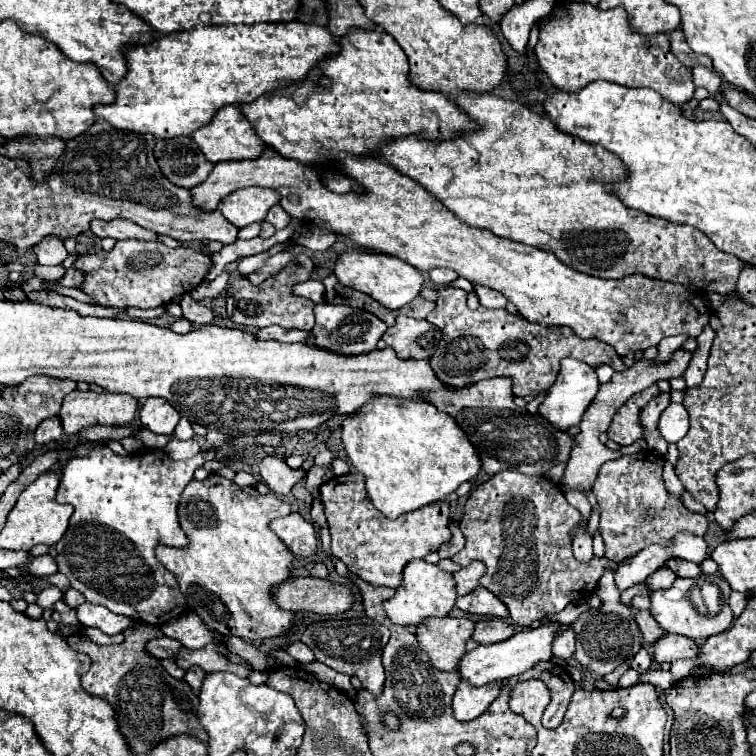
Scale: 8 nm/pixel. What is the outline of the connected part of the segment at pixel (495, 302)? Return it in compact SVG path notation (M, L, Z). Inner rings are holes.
M474 284L474 294L480 298L480 304L484 308L504 308L508 304L508 300L504 300L504 296L492 288L486 288L482 284Z

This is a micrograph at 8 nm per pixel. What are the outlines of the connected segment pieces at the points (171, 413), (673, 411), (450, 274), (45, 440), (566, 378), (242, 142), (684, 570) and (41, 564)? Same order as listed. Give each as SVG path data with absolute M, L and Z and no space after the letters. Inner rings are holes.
M146 398L140 408L142 428L154 434L172 434L178 420L180 414L166 400L160 398Z
M670 404L662 416L660 416L660 424L658 430L660 434L668 440L668 442L678 442L686 436L690 424L688 424L688 412L682 404Z
M436 268L430 272L430 278L434 280L436 286L446 286L446 284L454 282L458 278L458 274L454 270L448 270L448 268Z
M48 418L36 428L36 444L46 446L50 442L58 442L62 438L62 426L58 418Z
M564 358L562 366L560 366L560 372L558 372L558 378L552 384L552 388L546 392L546 398L542 400L542 404L538 408L538 414L544 416L556 430L566 432L568 428L580 424L582 414L586 412L588 404L598 394L598 386L600 386L600 382L598 382L598 376L596 376L594 368L590 368L588 364L584 364L580 360Z
M226 106L222 108L214 120L208 126L198 128L192 138L196 140L196 144L200 146L200 150L204 152L204 156L216 164L222 160L256 160L264 150L266 144L264 140L260 140L260 136L256 134L256 130L252 128L252 124L248 124L246 116L242 116L238 106Z
M674 558L674 560L668 560L668 562L666 562L666 568L672 570L676 576L698 576L698 574L702 574L700 566L692 564L692 562L676 560L676 558Z
M44 554L44 556L38 556L30 562L30 572L34 576L50 576L50 574L56 574L56 562L52 556Z

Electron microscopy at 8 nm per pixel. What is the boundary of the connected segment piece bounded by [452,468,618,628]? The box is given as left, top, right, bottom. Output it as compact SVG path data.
M508 468L468 496L466 516L460 522L466 546L452 560L460 566L472 560L484 562L486 574L480 584L506 604L514 624L528 628L546 612L560 612L570 602L590 598L604 570L618 568L618 562L608 558L594 556L590 562L578 562L572 556L570 532L580 520L580 512L566 502L560 486L546 476L524 476Z

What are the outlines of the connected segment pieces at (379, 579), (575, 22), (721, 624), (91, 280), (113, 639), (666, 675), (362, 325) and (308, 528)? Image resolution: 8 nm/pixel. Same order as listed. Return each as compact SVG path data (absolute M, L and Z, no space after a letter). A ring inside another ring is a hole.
M360 472L330 478L320 486L320 498L324 502L332 536L330 554L342 560L358 578L376 586L398 588L402 582L402 570L410 560L424 558L428 552L436 552L438 546L450 538L450 506L446 502L428 504L416 512L408 512L396 520L390 520L368 502Z
M572 2L568 6L558 4L552 12L552 20L540 26L540 40L534 52L540 62L540 68L548 74L548 78L556 84L556 88L564 92L578 92L590 82L606 80L606 82L614 82L628 88L652 88L658 94L662 94L666 100L670 100L672 104L686 104L694 96L692 70L686 68L672 54L670 36L668 34L656 34L656 36L638 34L628 24L628 16L624 8L618 8L618 6L612 10L600 10L588 2Z
M698 576L698 578L676 578L672 588L656 590L650 594L652 598L652 616L654 620L670 634L682 634L696 642L706 640L708 636L720 634L732 626L734 614L728 606L730 584L718 576Z
M122 240L110 252L84 254L74 262L74 268L86 274L82 290L98 300L102 306L116 308L156 308L168 304L172 298L182 296L196 288L208 274L212 260L208 254L180 246L168 248L160 242L146 240Z
M84 627L84 634L92 640L92 642L98 645L112 645L115 643L121 643L124 640L122 634L108 635L94 627Z
M650 670L650 672L646 672L646 674L642 674L640 676L640 682L648 682L648 684L652 684L652 686L656 686L656 688L660 688L660 690L668 690L670 686L672 686L672 682L674 682L674 678L672 678L672 674L670 672L666 672L666 670Z
M320 302L316 304L314 314L316 314L316 324L312 328L312 338L316 340L314 346L328 348L328 352L336 352L340 356L358 356L358 354L372 352L388 328L382 320L378 320L370 312L356 310L350 306L332 306Z
M298 512L288 514L286 518L276 518L270 522L270 528L280 536L280 540L296 556L314 556L318 550L316 528L304 520Z

